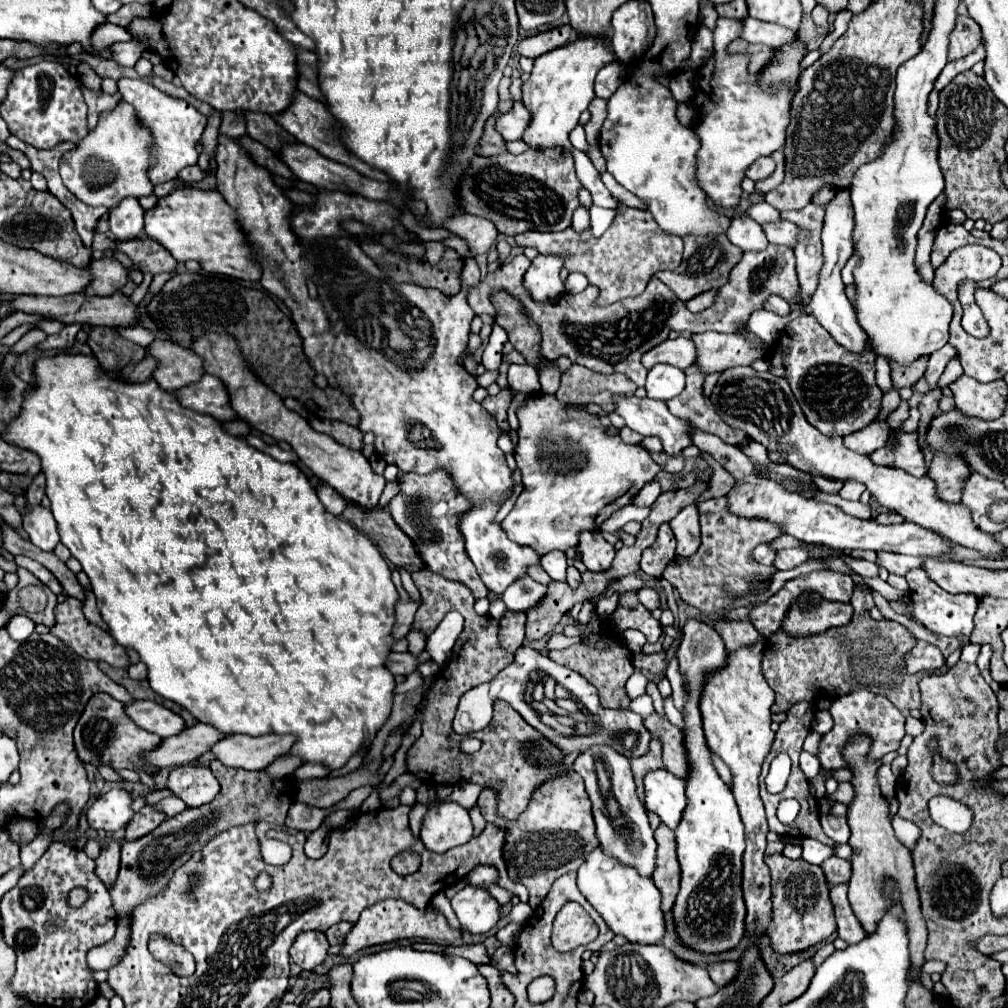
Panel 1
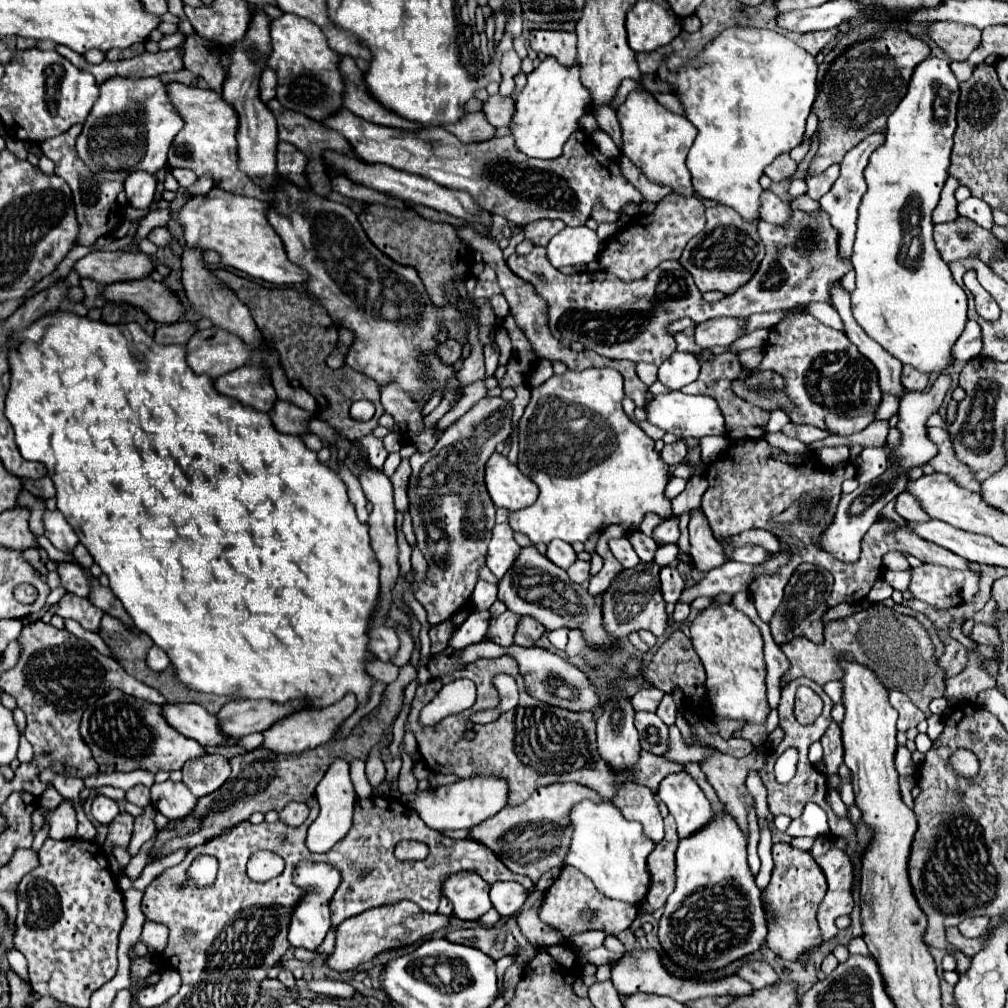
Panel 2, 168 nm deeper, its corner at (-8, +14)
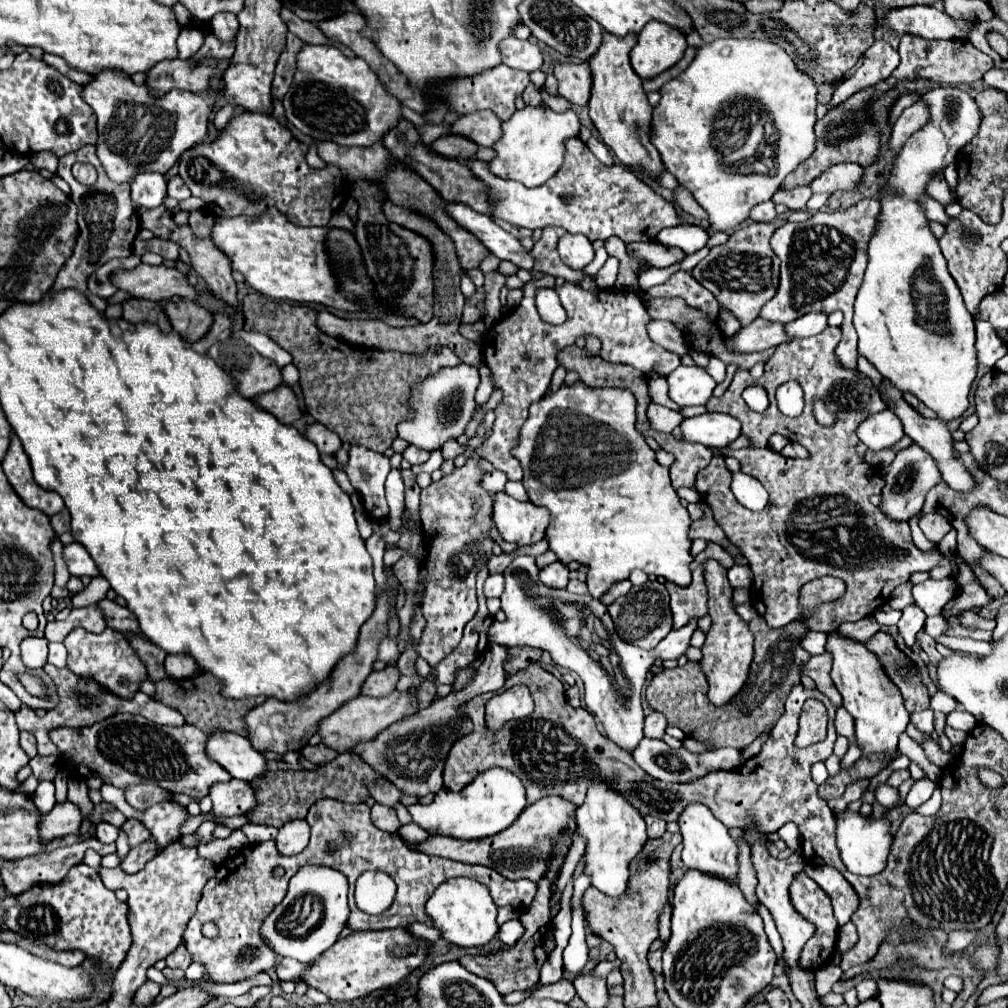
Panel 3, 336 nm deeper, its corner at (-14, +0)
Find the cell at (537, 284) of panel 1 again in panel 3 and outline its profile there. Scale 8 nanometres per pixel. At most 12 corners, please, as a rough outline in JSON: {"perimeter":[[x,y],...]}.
{"perimeter":[[563,234],[557,242],[561,260],[573,270],[595,256],[581,234]]}

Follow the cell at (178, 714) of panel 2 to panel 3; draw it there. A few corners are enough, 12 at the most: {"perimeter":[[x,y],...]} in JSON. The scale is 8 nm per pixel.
{"perimeter":[[209,736],[207,754],[233,778],[255,782],[267,760],[247,738]]}

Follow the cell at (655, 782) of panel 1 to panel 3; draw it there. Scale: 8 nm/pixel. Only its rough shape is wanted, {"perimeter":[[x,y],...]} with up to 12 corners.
{"perimeter":[[703,804],[679,816],[683,864],[737,884],[739,848]]}

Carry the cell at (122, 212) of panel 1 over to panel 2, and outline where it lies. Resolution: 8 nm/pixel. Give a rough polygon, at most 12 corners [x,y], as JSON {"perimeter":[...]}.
{"perimeter":[[129,174],[125,194],[129,206],[147,210],[157,180],[151,174]]}

